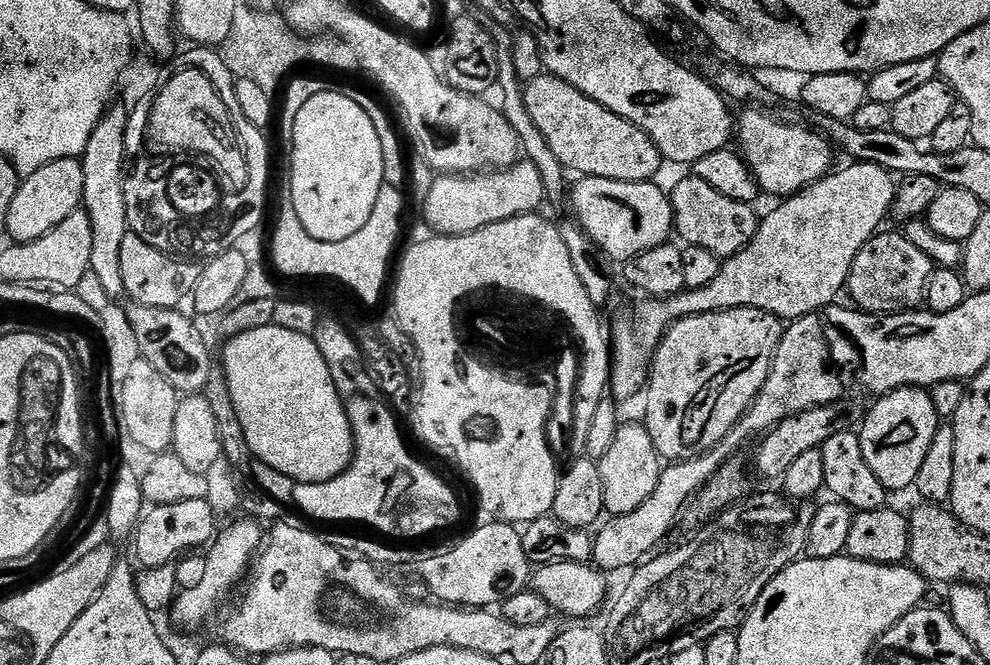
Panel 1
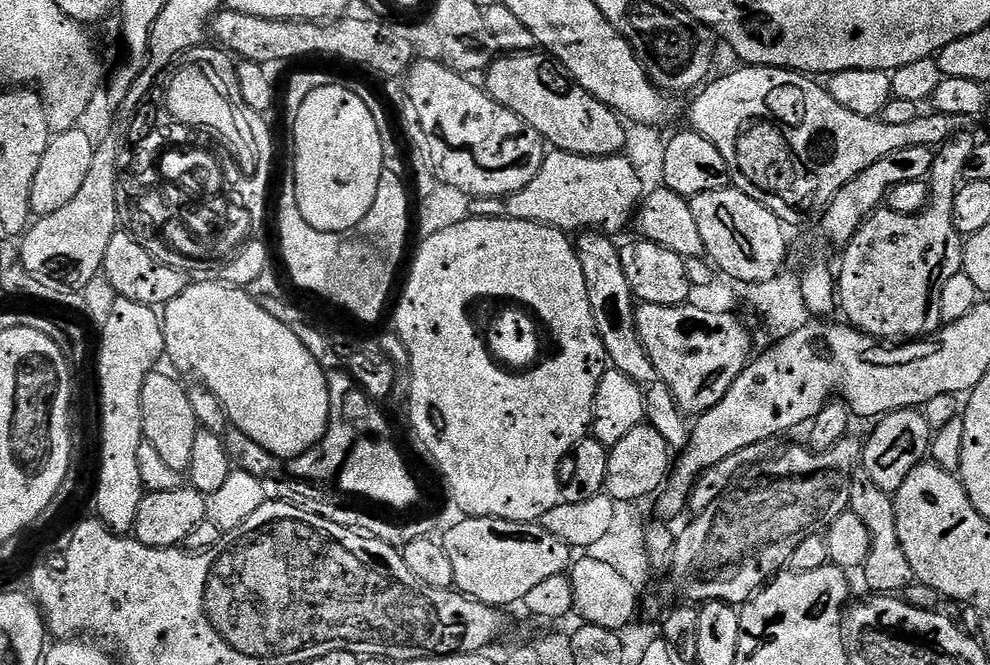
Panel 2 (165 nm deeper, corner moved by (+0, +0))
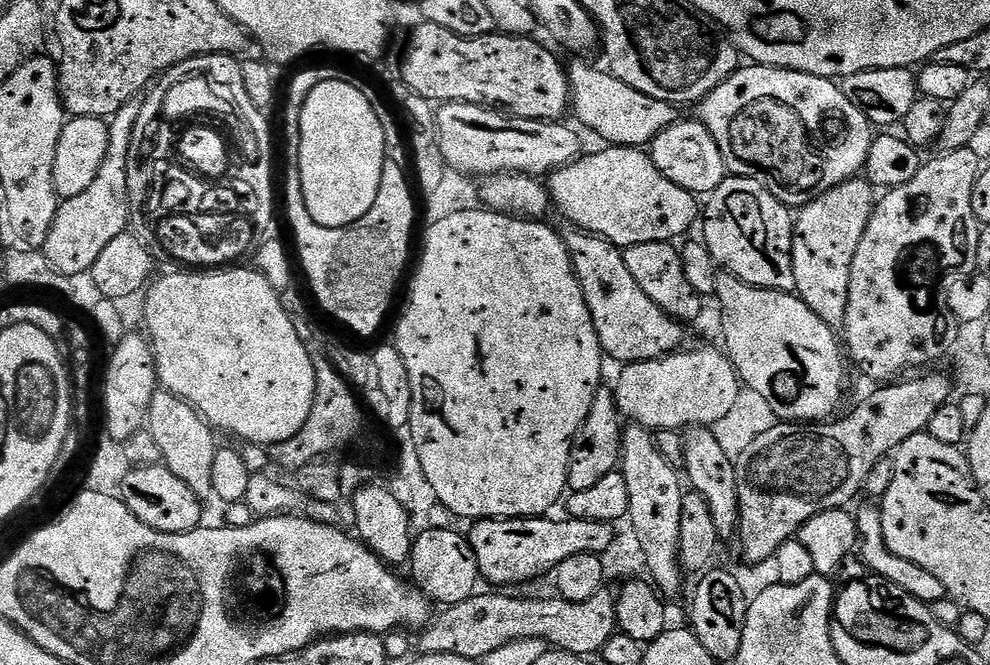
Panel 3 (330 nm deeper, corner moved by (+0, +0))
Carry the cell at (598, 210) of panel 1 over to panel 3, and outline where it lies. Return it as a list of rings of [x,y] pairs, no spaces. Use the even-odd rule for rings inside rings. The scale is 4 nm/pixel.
[[[719,271],[717,285],[715,286],[715,296],[719,301],[720,306],[720,323],[719,329],[722,330],[722,338],[724,340],[724,352],[730,360],[731,364],[735,366],[736,374],[740,377],[741,383],[753,390],[759,392],[761,396],[771,406],[773,412],[777,417],[784,422],[820,422],[829,419],[832,413],[840,404],[842,394],[844,392],[844,364],[846,365],[844,354],[842,351],[839,339],[834,336],[835,331],[833,327],[828,326],[804,302],[802,302],[795,293],[770,291],[768,288],[754,288],[750,287],[748,283],[742,282],[729,272]]]

